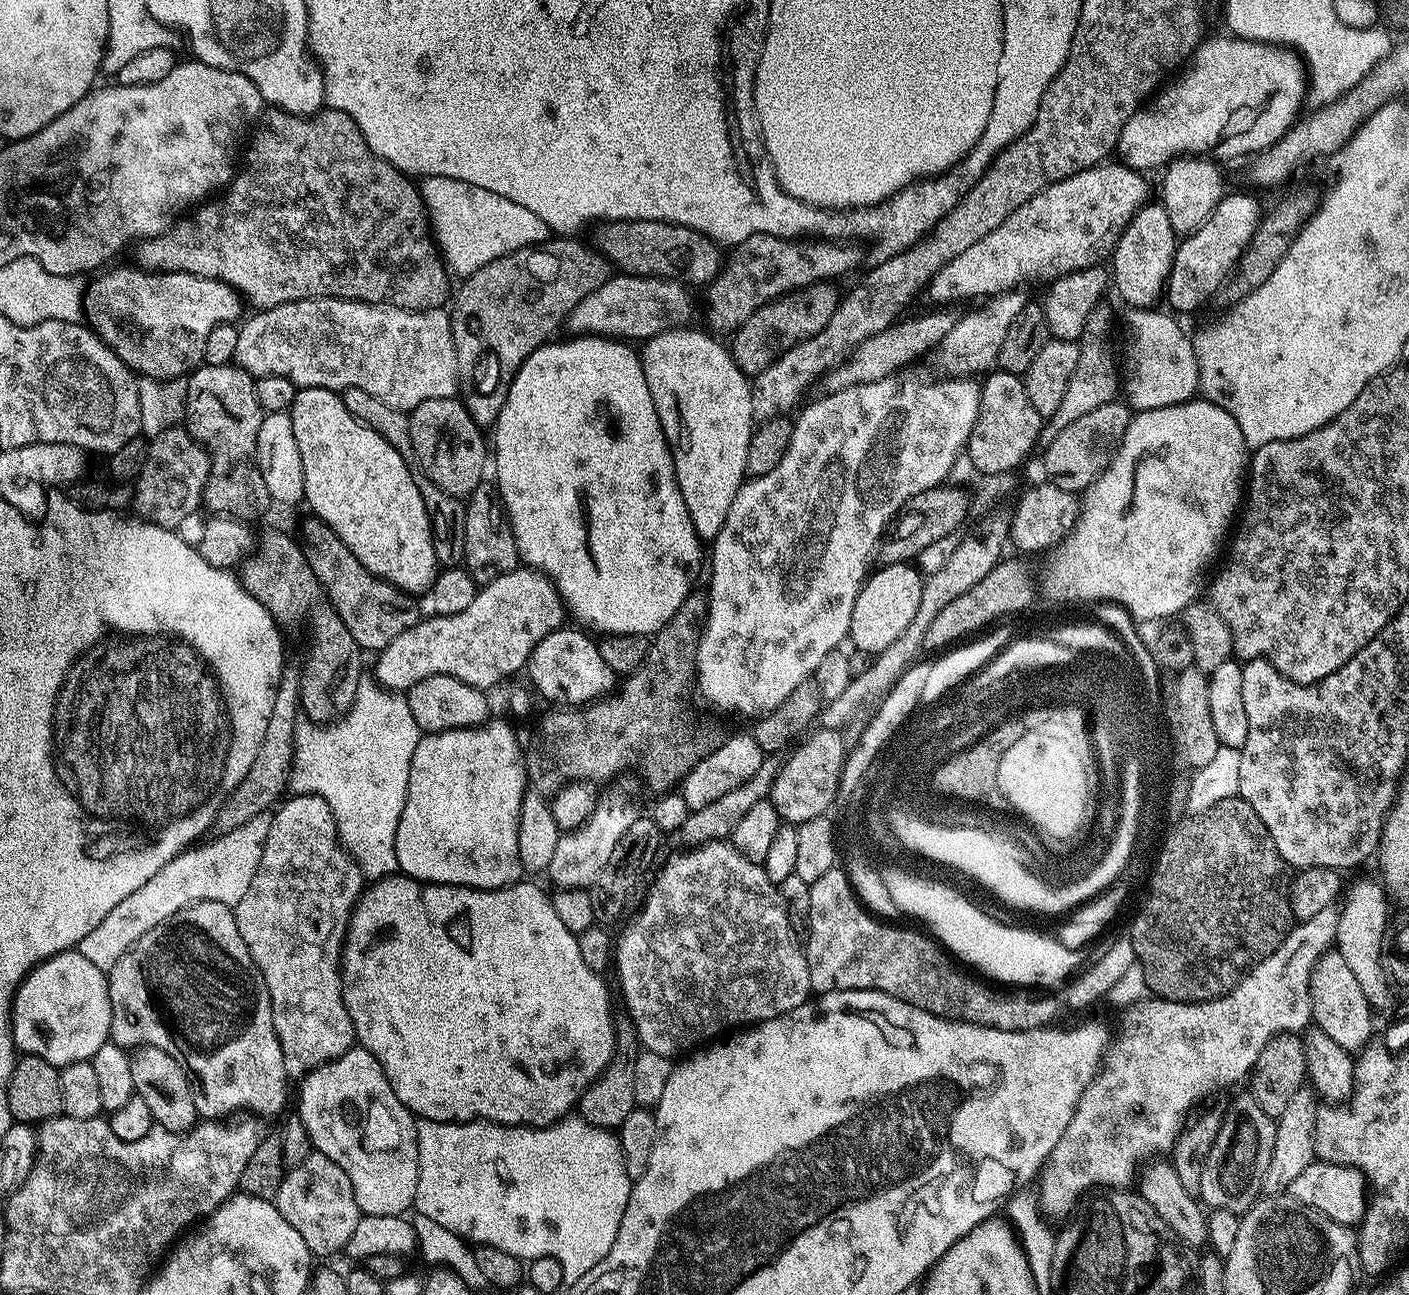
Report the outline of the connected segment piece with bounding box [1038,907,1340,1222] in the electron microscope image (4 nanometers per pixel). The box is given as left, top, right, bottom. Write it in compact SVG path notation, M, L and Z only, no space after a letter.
M1330 907L1314 918L1297 923L1282 946L1278 946L1270 958L1249 968L1224 996L1206 1002L1147 998L1125 1010L1124 1020L1128 1025L1121 1030L1117 1040L1115 1037L1109 1043L1099 1072L1090 1086L1086 1086L1082 1098L1078 1098L1070 1126L1062 1130L1058 1146L1054 1146L1048 1155L1048 1163L1038 1177L1038 1199L1045 1217L1067 1221L1078 1201L1089 1190L1127 1189L1131 1185L1128 1183L1137 1179L1138 1169L1145 1161L1171 1153L1186 1121L1193 1115L1192 1107L1203 1096L1226 1088L1243 1076L1245 1079L1258 1062L1258 1054L1262 1054L1266 1042L1276 1036L1303 1033L1313 1023L1312 972L1317 962L1335 945L1339 918L1339 911Z

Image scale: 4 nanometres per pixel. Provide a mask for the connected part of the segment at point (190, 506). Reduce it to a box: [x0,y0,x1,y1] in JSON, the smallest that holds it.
[134,427,211,529]

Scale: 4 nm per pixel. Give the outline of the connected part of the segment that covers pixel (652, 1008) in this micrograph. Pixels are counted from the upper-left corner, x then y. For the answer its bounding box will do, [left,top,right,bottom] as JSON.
[614,839,813,1058]

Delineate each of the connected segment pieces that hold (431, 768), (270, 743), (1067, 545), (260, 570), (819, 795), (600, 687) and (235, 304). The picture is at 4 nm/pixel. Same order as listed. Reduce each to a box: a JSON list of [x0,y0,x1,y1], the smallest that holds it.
[[394,719,526,888],[218,670,302,833],[1042,398,1249,622],[238,532,322,630],[768,727,846,825],[526,626,618,706],[83,266,242,381]]

